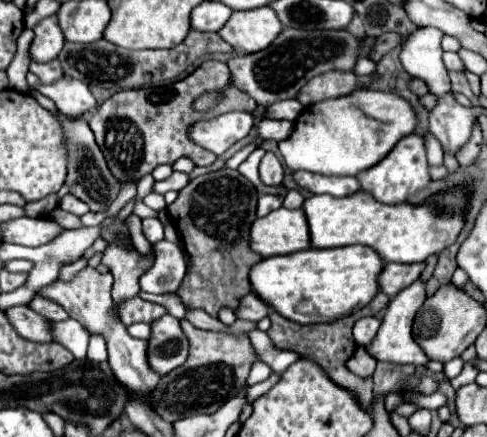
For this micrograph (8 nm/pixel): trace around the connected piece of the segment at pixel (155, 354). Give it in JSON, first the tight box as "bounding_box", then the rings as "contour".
{"bounding_box":[149,314,189,376],"contour":[[[171,314],[155,320],[151,324],[149,340],[149,364],[161,376],[169,374],[173,368],[181,366],[187,360],[189,340],[181,330],[181,324]]]}

